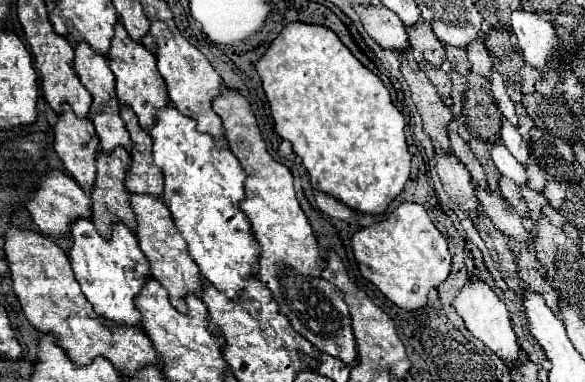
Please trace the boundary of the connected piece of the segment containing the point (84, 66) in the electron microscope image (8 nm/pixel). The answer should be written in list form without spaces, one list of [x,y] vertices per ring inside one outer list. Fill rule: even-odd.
[[[77,45],[75,47],[75,71],[81,79],[81,85],[93,95],[93,105],[91,105],[91,121],[95,125],[95,131],[101,139],[101,149],[105,153],[111,153],[111,149],[115,147],[125,147],[127,151],[131,151],[133,141],[129,139],[129,133],[125,129],[125,123],[119,115],[119,101],[115,95],[115,77],[113,71],[109,69],[109,61],[97,53],[93,53],[93,49],[89,49],[89,45]]]

